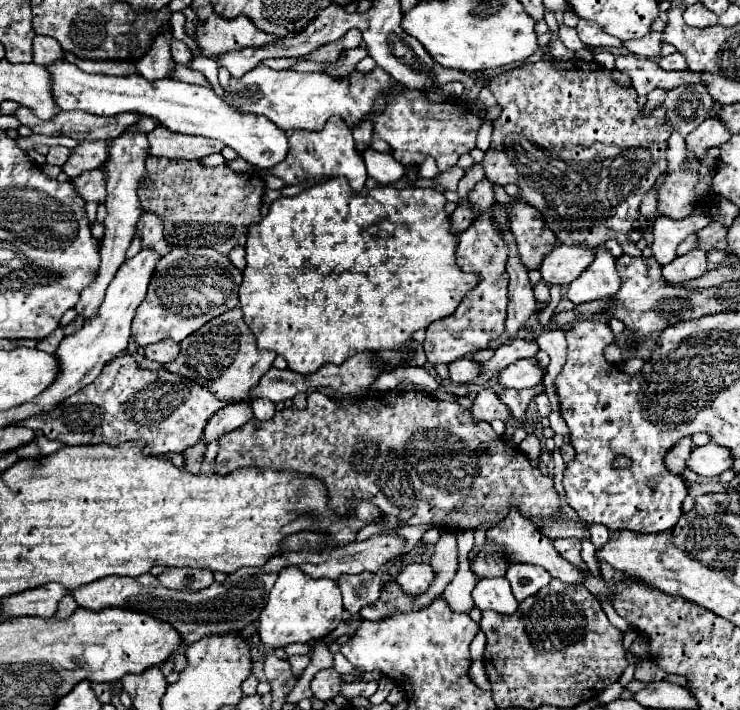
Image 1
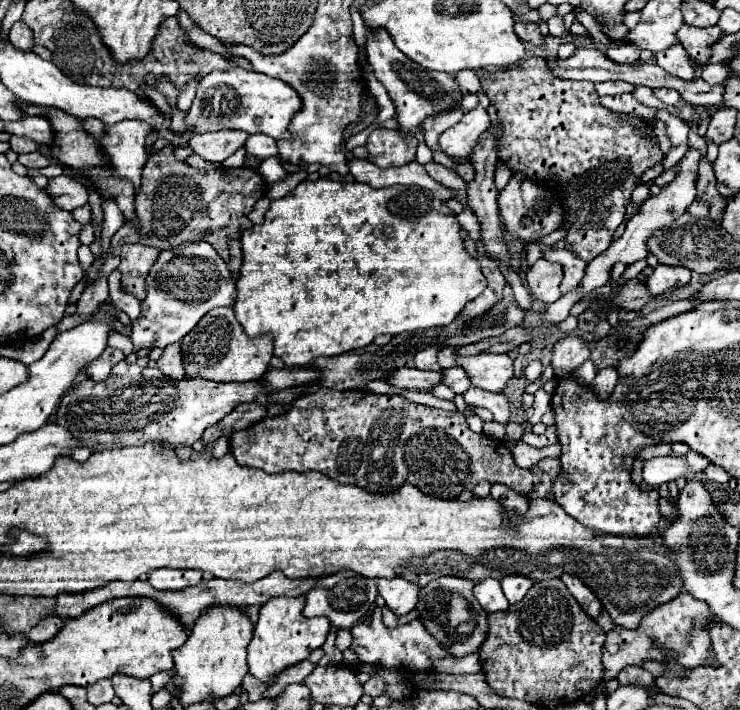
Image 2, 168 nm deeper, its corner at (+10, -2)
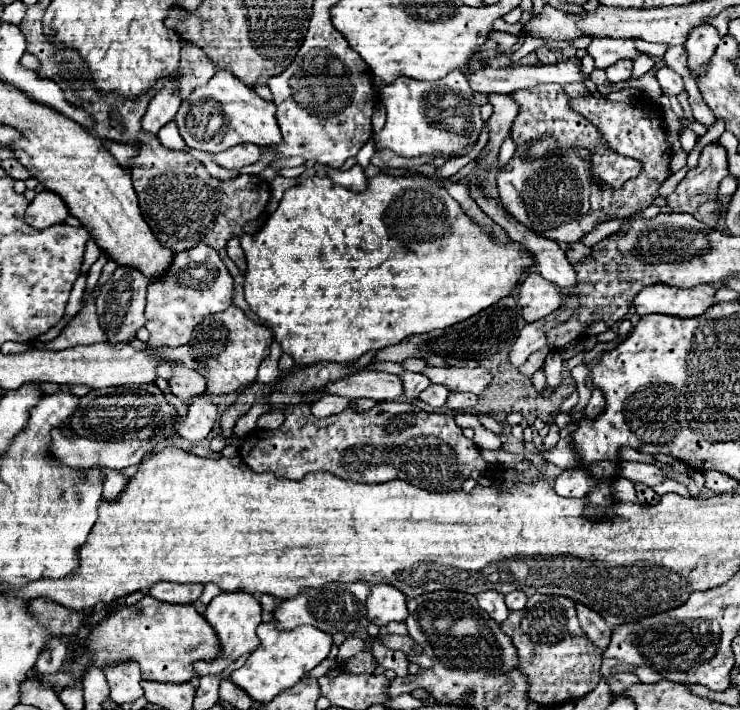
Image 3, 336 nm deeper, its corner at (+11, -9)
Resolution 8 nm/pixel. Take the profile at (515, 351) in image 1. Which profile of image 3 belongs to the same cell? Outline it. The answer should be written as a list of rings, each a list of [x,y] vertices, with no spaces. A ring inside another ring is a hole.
[[[429,386],[419,394],[419,400],[433,406],[433,408],[441,408],[445,404],[445,398],[449,396],[449,390],[445,390],[445,386]]]

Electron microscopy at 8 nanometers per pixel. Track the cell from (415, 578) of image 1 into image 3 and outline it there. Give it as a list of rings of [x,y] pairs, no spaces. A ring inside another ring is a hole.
[[[373,584],[367,598],[367,618],[377,626],[403,622],[407,618],[407,598],[389,584]]]

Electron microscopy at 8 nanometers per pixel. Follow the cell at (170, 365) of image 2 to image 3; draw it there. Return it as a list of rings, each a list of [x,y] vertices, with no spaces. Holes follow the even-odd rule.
[[[173,370],[175,376],[171,380],[171,392],[179,398],[193,398],[205,392],[205,378],[195,370]]]

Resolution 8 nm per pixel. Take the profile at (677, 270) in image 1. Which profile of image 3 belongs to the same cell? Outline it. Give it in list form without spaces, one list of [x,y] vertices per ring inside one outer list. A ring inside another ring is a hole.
[[[647,286],[633,300],[635,312],[645,314],[667,314],[677,318],[701,316],[715,302],[715,286],[695,286],[689,290],[677,290],[675,286]]]

